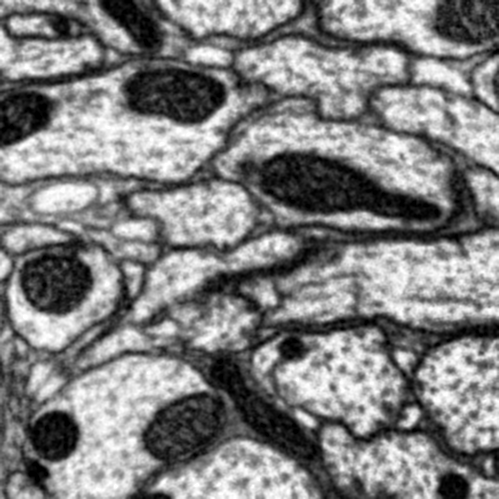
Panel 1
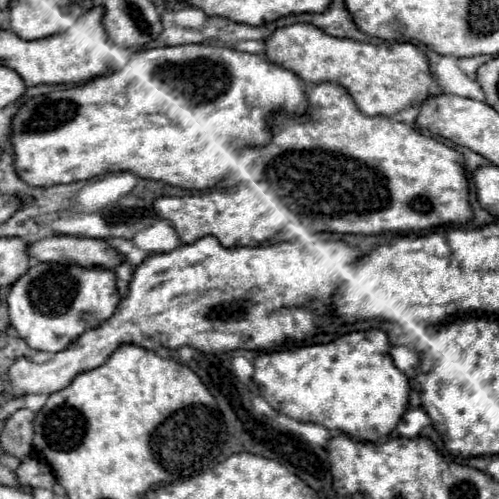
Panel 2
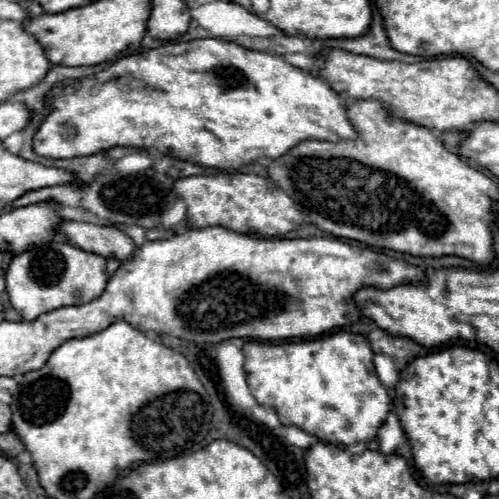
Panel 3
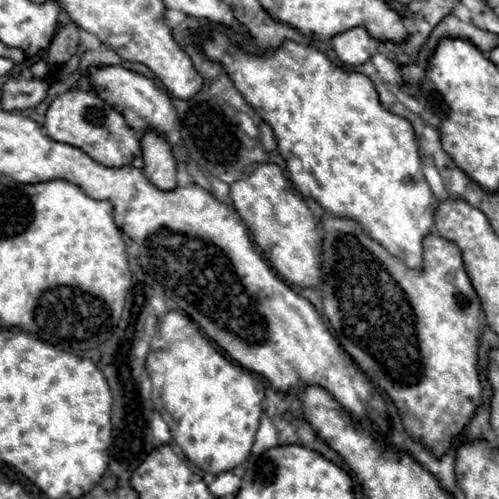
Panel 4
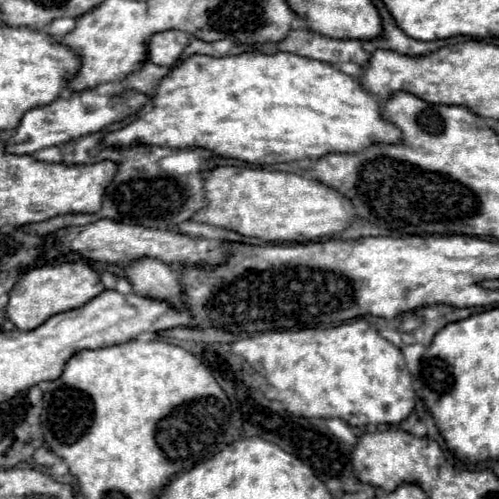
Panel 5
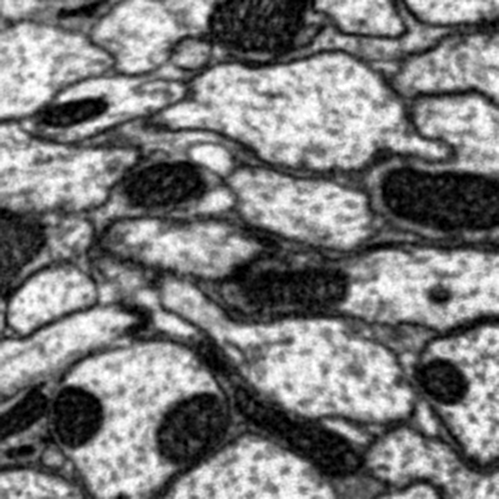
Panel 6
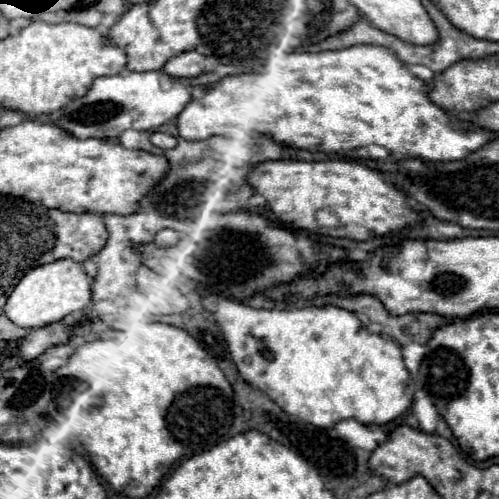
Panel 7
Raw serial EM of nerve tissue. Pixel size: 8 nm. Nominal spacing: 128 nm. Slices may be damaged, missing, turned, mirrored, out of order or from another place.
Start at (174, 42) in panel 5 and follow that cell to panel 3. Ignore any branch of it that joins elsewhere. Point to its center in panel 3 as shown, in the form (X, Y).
(168, 16)

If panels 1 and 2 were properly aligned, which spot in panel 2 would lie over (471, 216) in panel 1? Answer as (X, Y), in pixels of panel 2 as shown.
(460, 205)

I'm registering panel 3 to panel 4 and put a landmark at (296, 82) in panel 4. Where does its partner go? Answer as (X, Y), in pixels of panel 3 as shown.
(164, 94)

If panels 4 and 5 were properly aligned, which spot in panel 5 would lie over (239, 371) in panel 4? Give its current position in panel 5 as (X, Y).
(341, 332)

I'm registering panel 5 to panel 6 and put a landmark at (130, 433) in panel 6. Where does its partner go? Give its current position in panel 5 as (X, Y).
(130, 428)

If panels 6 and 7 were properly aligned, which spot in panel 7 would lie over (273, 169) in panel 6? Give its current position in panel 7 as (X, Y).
(274, 160)

